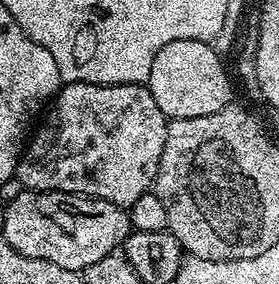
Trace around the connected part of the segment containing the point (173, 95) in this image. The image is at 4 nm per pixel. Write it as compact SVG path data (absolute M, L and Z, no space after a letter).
M174 40L156 54L146 84L154 103L169 120L212 115L233 102L233 78L230 73L228 75L221 57L212 48L205 41Z

